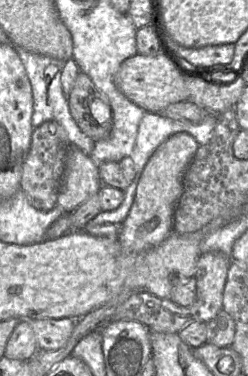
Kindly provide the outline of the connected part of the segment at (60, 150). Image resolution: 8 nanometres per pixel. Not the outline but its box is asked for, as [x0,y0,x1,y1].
[20,121,69,211]

